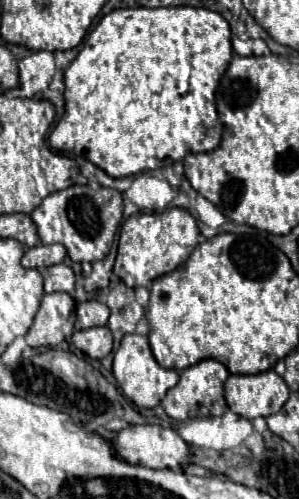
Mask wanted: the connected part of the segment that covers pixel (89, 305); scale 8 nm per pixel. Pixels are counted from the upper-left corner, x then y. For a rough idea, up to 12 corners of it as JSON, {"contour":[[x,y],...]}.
{"contour":[[97,300],[77,304],[77,330],[105,326],[109,308]]}

